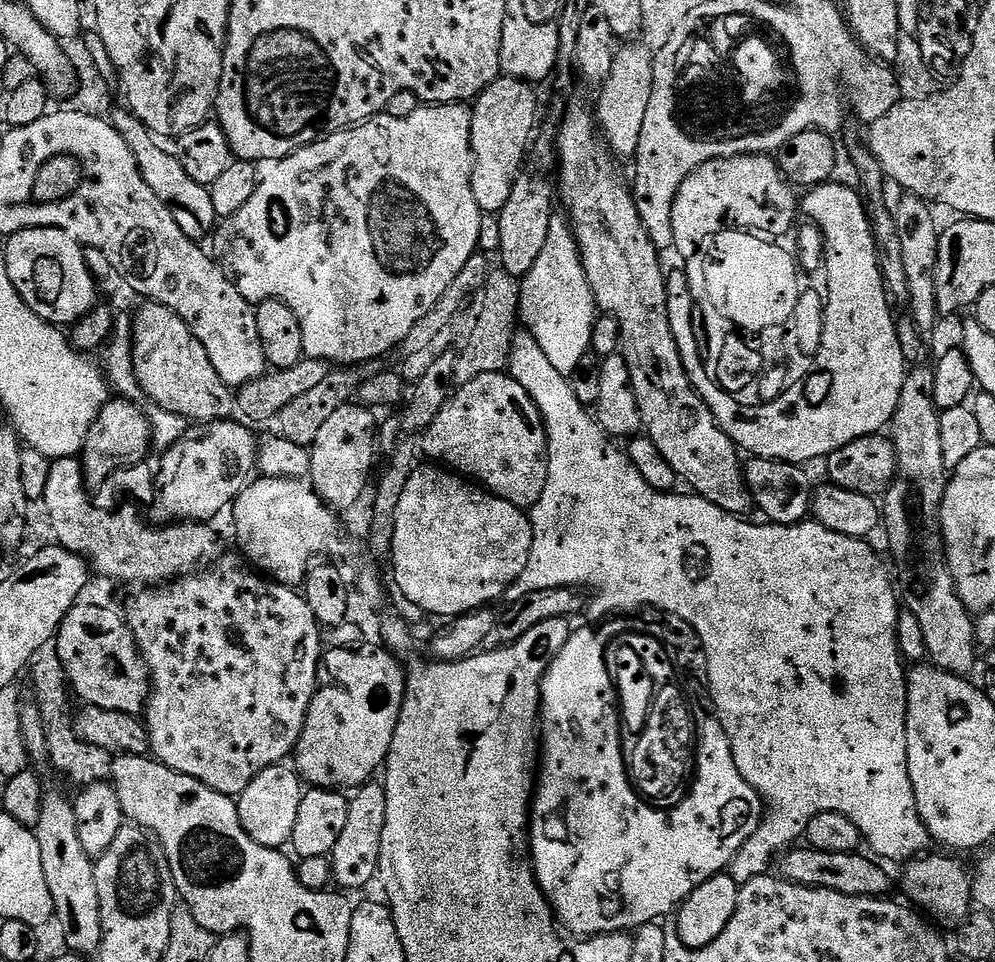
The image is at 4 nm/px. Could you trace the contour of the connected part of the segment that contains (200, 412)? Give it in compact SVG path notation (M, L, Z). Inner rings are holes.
M148 302L136 316L136 325L130 331L132 345L132 367L138 384L144 387L144 392L156 403L157 409L173 412L183 416L188 422L211 422L214 420L230 420L237 415L236 396L229 385L222 382L218 370L210 362L202 342L192 333L192 325L183 320L177 312L167 308L165 304Z

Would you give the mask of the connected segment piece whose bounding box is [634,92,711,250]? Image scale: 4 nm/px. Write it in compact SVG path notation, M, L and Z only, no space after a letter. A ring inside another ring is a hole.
M676 92L664 100L664 104L656 104L652 112L646 112L646 122L642 122L642 138L638 142L638 150L634 157L636 163L636 184L634 195L636 209L642 218L648 237L657 250L671 249L672 242L672 207L676 201L682 182L696 168L709 160L711 152L703 139L693 138L688 134L676 131L674 122L674 96Z

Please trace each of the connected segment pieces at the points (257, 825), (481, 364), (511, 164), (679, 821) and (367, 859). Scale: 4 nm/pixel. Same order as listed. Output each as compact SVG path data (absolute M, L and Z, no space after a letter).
M287 763L270 765L262 770L246 786L244 793L238 797L236 809L240 815L242 826L254 842L267 848L283 849L292 839L294 822L298 822L298 806L302 795L302 780Z
M503 268L491 269L480 297L482 304L464 350L457 353L453 383L465 384L482 374L505 371L511 363L512 349L515 348L516 328L518 329L520 309L520 280L517 275Z
M501 75L480 93L472 108L472 189L474 202L478 202L481 213L498 214L502 206L506 206L507 200L510 199L510 190L514 190L514 182L521 176L525 167L524 151L527 150L528 144L530 148L530 141L538 128L536 92L532 88L535 87L529 81Z
M628 614L623 618L612 619L616 620L601 628L580 628L577 632L575 629L569 635L566 646L562 646L561 652L544 669L544 679L540 682L544 769L541 772L539 769L538 787L530 801L530 859L536 881L558 924L560 919L559 927L576 938L611 936L614 932L628 934L643 924L655 924L671 917L684 899L698 890L698 886L702 886L702 882L711 876L721 875L731 865L738 850L756 833L766 812L764 801L746 782L746 778L742 778L734 762L732 742L723 723L714 718L710 711L710 696L702 673L686 670L678 666L678 662L666 662L666 658L658 658L654 663L656 668L650 661L644 660L644 652L639 644L645 643L646 626L654 626L654 618Z
M361 787L348 805L346 830L338 838L330 854L330 872L336 875L339 887L345 891L358 890L369 884L380 866L382 830L385 829L386 806L383 787Z

